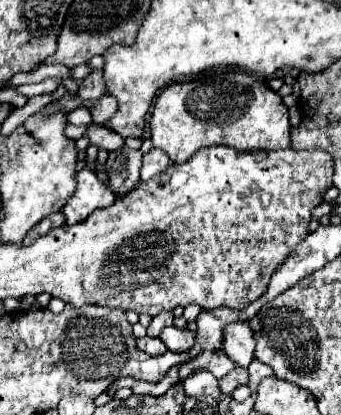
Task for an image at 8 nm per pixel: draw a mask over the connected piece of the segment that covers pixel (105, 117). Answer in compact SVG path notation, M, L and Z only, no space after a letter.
M105 94L95 102L86 102L84 105L88 105L92 109L92 119L98 125L110 121L114 117L114 113L118 111L118 101L108 94Z

